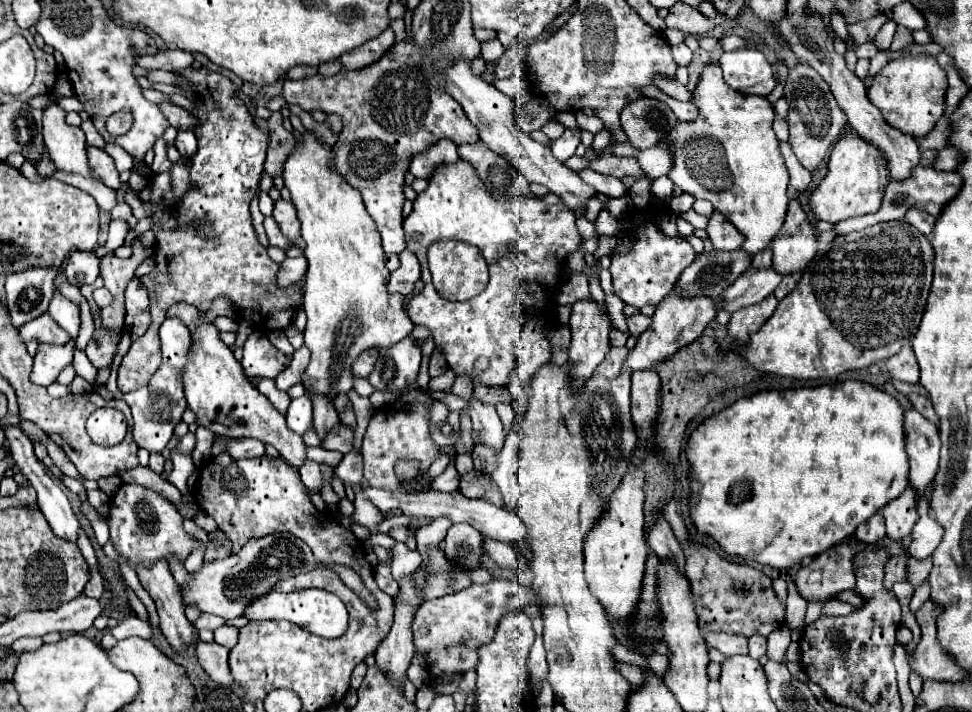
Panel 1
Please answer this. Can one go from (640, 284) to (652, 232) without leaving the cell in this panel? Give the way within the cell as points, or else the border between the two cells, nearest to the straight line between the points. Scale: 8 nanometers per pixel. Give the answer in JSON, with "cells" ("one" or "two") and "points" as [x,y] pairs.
{"cells":"one","points":[[643,277],[650,251]]}

